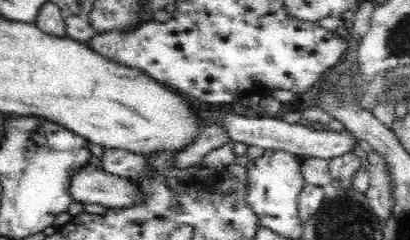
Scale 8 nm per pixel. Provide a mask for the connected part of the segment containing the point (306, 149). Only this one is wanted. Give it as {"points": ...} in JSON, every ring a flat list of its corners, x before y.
{"points":[[230,114,222,120,233,142,243,142,248,146,259,146,263,150,282,150,299,158,319,158,331,160,351,153,351,146,357,143,348,130,327,131,321,127,304,126,299,123,289,124,275,117,259,116,249,118,246,115]]}

